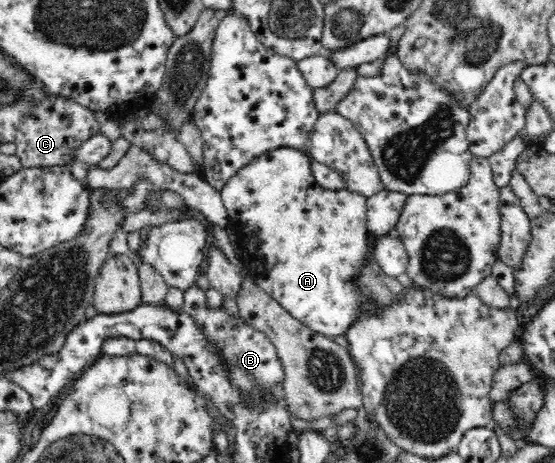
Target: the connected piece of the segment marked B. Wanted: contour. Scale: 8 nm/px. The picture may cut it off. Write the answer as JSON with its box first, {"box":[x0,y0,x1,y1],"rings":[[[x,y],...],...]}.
{"box":[182,281,283,394],"rings":[[[196,281],[194,284],[190,284],[190,288],[182,290],[182,294],[183,311],[191,314],[192,318],[195,318],[195,321],[204,327],[208,341],[212,339],[212,343],[216,343],[219,353],[223,354],[229,364],[229,377],[237,388],[250,394],[252,388],[256,388],[256,386],[269,390],[273,384],[283,382],[282,363],[278,359],[275,347],[264,334],[246,324],[242,319],[238,320],[238,324],[236,324],[234,318],[227,314],[223,307],[208,309],[206,291],[202,290]]]}

